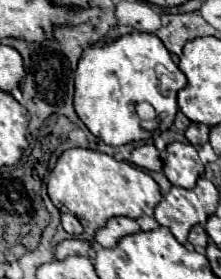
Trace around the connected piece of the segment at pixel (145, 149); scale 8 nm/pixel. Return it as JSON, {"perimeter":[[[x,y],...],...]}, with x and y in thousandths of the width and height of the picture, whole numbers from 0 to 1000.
{"perimeter":[[[638,516],[638,523],[620,523],[593,545],[584,581],[611,588],[611,595],[629,595],[629,602],[701,609],[701,616],[729,616],[729,602],[738,602],[738,581],[719,566],[719,545],[710,545],[710,530],[692,516]]]}

